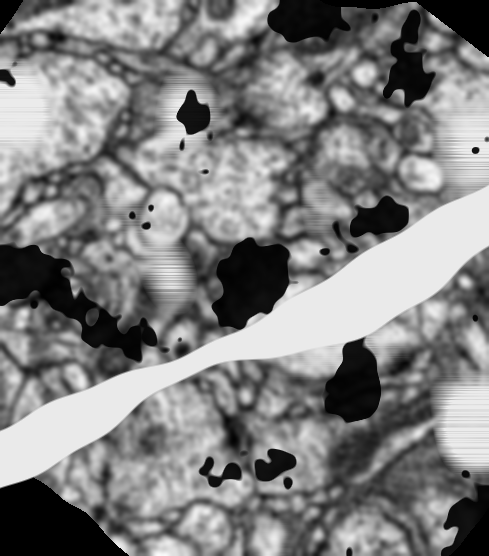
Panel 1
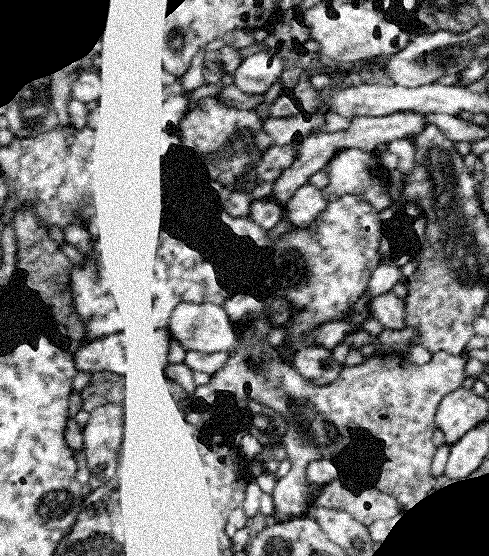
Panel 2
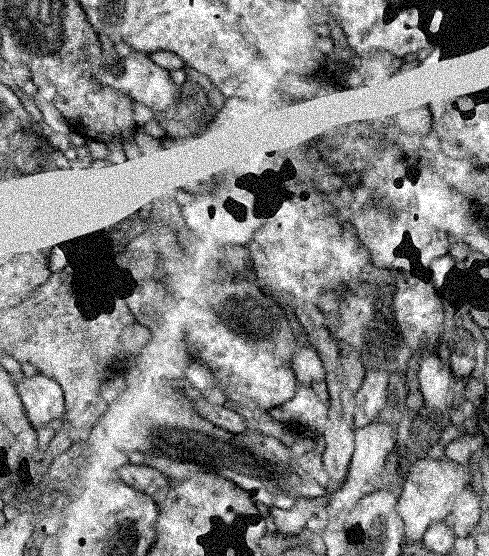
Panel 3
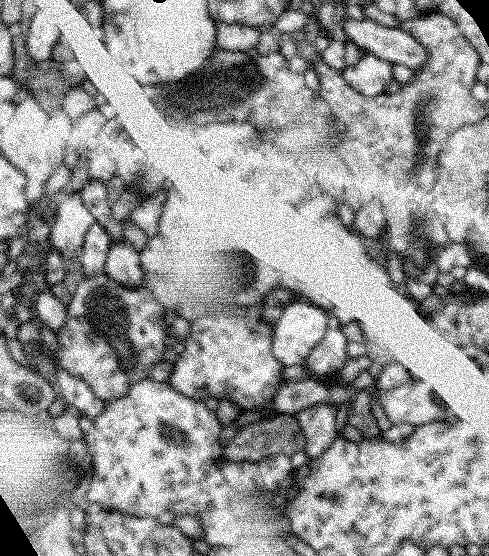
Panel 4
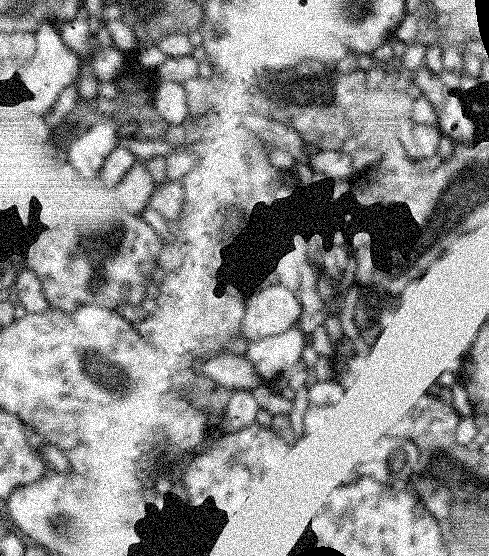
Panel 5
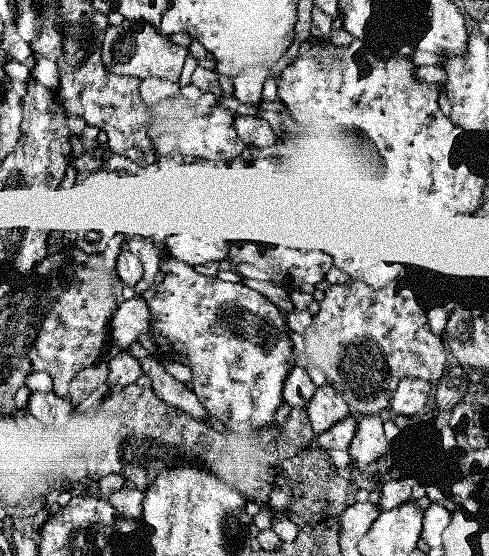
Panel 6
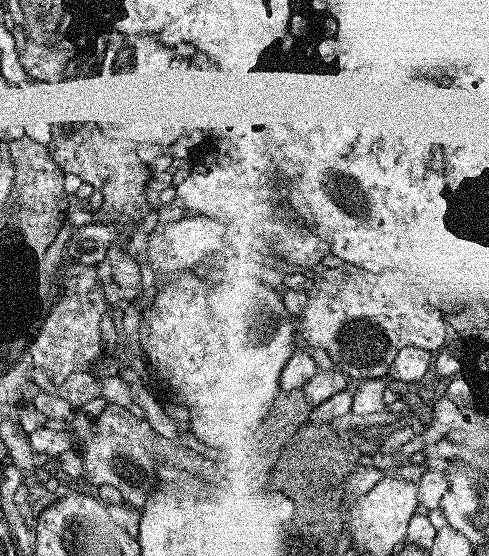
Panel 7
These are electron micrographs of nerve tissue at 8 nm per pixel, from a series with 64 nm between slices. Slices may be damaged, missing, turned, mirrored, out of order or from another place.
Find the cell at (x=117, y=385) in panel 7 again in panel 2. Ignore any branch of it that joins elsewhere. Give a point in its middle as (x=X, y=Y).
(x=389, y=309)

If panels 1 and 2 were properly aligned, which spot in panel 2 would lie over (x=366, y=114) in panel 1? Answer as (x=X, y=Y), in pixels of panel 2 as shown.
(x=185, y=99)

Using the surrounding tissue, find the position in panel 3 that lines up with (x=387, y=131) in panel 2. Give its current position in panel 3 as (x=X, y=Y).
(x=333, y=458)

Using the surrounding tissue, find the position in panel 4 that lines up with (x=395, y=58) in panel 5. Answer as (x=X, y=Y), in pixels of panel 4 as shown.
(x=307, y=19)

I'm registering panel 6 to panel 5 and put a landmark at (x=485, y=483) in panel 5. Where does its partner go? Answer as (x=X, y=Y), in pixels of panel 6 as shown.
(x=31, y=15)

